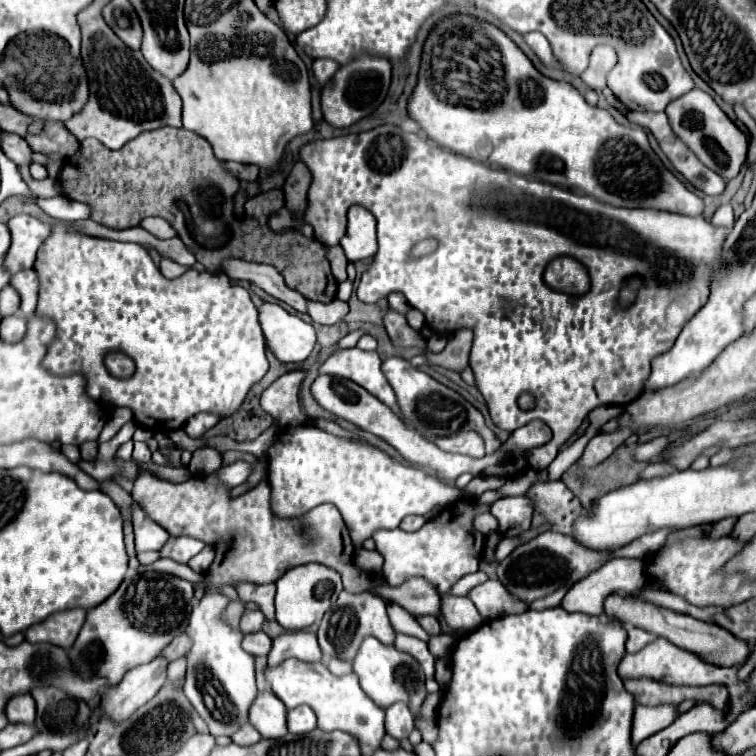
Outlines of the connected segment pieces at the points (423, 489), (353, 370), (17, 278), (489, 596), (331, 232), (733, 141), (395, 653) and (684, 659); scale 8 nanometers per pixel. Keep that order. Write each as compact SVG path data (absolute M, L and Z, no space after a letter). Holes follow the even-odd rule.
M317 426L283 430L277 444L271 446L267 462L271 508L277 516L297 518L323 502L333 502L349 528L355 548L361 548L375 530L397 528L409 514L427 514L435 506L447 506L461 498L455 486L419 468L395 462L375 446L329 434Z
M359 348L333 352L319 366L319 374L353 380L355 384L363 386L367 392L377 396L383 404L387 404L397 416L401 416L401 408L397 404L391 384L387 382L385 374L381 370L381 358L377 352L365 352Z
M23 270L13 274L11 286L19 288L21 296L21 312L29 318L35 308L37 308L37 298L39 298L39 276L35 270Z
M487 580L485 584L475 586L467 594L467 598L477 604L481 602L485 606L485 610L481 610L483 614L487 614L487 604L489 604L487 620L493 620L493 618L499 618L505 614L519 614L519 612L527 610L527 606L521 604L515 596L511 596L499 580Z
M383 124L361 134L309 142L301 148L301 160L313 174L309 208L303 220L315 228L319 242L331 246L341 240L347 212L353 204L365 206L377 218L378 250L356 289L359 300L375 304L391 292L401 292L413 308L425 314L427 326L435 334L447 336L453 330L471 328L474 336L469 366L493 422L513 432L531 420L543 420L553 430L549 444L529 452L529 464L537 470L545 470L555 460L557 448L567 442L593 408L607 404L625 406L629 404L625 400L631 390L633 400L641 394L643 382L651 372L651 360L667 352L683 326L705 306L711 282L725 266L723 242L729 230L713 226L703 216L691 218L643 208L609 208L609 204L601 204L589 196L577 196L557 186L545 188L541 184L533 184L527 192L527 200L523 200L517 192L519 188L527 190L531 180L517 176L513 184L513 174L509 176L509 172L493 170L471 158L445 152L423 134L405 132L393 124ZM513 200L519 200L519 222L517 216L511 214L513 210L507 210L509 206L513 208ZM429 238L437 240L435 252L411 258L413 246ZM563 254L581 260L591 272L591 290L581 298L555 292L543 282L547 262ZM673 304L679 304L679 322L677 314L669 310ZM523 392L531 392L537 400L535 408L529 412L517 406L517 398Z
M693 88L691 92L673 100L665 112L673 132L699 156L707 168L715 170L725 180L731 180L739 174L747 156L747 136L725 116L725 112L707 92Z
M367 636L361 642L357 656L353 658L353 672L359 676L363 692L375 704L379 704L381 708L387 708L389 704L395 704L397 700L403 700L405 704L409 704L411 712L415 712L415 718L417 718L415 726L421 730L423 740L429 742L429 744L435 742L437 724L435 722L425 722L425 720L419 718L419 708L421 708L421 704L427 696L427 690L425 690L425 674L423 674L419 662L411 654L397 650L393 644L387 646L387 644L381 644L377 638Z
M657 636L651 644L647 644L645 648L641 648L635 654L625 654L623 660L619 662L621 678L647 676L647 678L655 678L655 680L663 680L663 682L671 682L671 684L695 684L695 686L725 684L725 686L729 686L730 696L741 696L743 692L749 690L749 687L746 682L739 682L735 678L735 672L737 672L737 668L721 668L721 666L709 664L709 662L701 660L699 656L695 656L693 652L675 646L671 640L667 640L663 636Z

